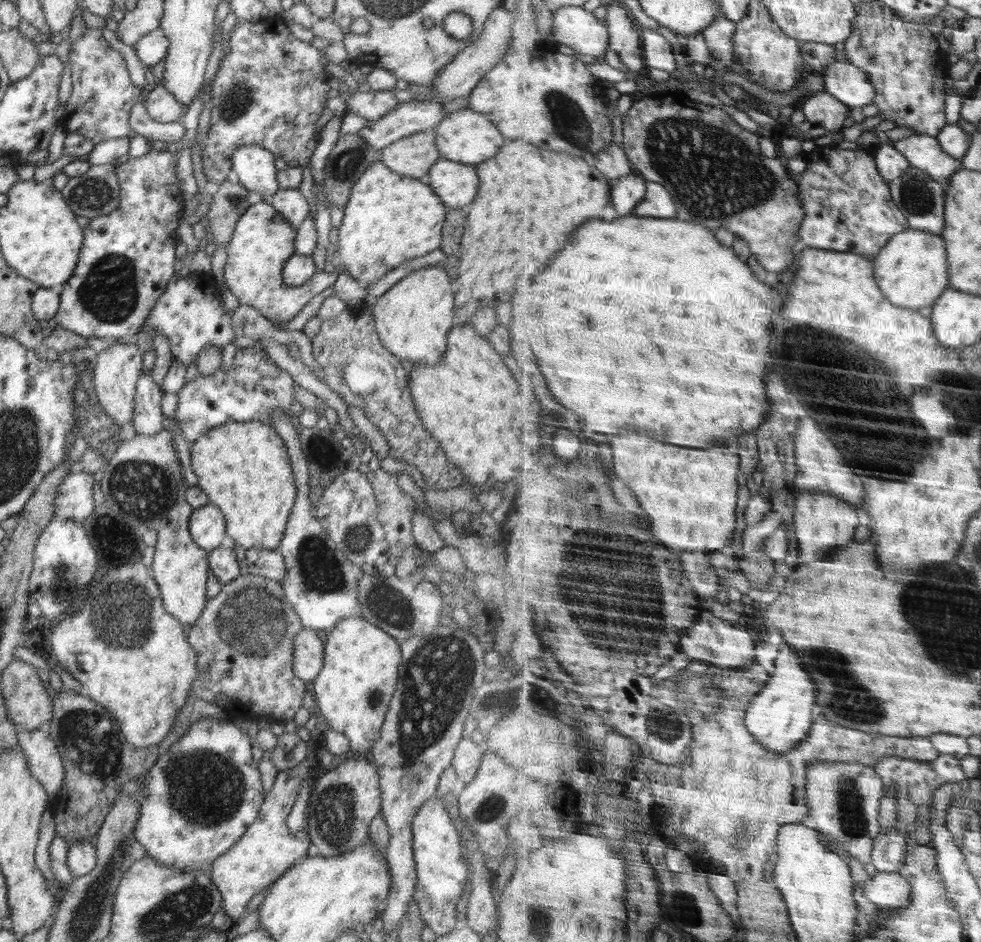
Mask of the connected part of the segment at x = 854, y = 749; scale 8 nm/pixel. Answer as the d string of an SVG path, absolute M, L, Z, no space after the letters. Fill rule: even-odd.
M694 662L694 668L686 672L686 680L678 676L677 683L665 680L660 688L653 688L650 693L656 700L660 700L668 707L688 711L693 722L694 740L685 752L685 758L681 760L682 766L694 766L696 772L668 772L670 774L670 790L668 790L668 776L654 772L654 786L652 786L652 766L642 766L642 762L636 762L634 776L640 780L645 789L651 790L656 804L668 808L667 828L658 828L662 837L668 841L668 846L676 843L685 833L688 837L694 837L701 845L695 846L693 852L697 863L703 864L709 872L726 874L734 882L757 882L761 878L769 876L770 860L777 853L780 844L781 826L790 823L805 822L809 816L807 805L808 771L810 760L812 762L830 760L830 762L863 762L870 766L876 766L886 757L896 755L905 759L919 760L922 762L935 761L942 756L933 740L925 736L886 736L886 734L870 734L862 730L850 730L842 728L840 724L834 724L826 718L816 720L811 730L812 736L792 752L772 752L767 746L760 744L754 733L747 728L747 708L766 690L770 684L772 675L764 666L756 663L748 668L738 668L734 674L734 668L720 668L710 662ZM732 841L740 841L741 852L733 853Z

